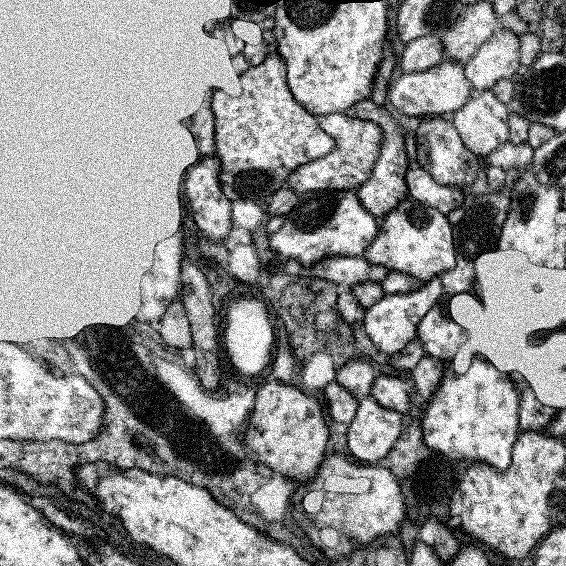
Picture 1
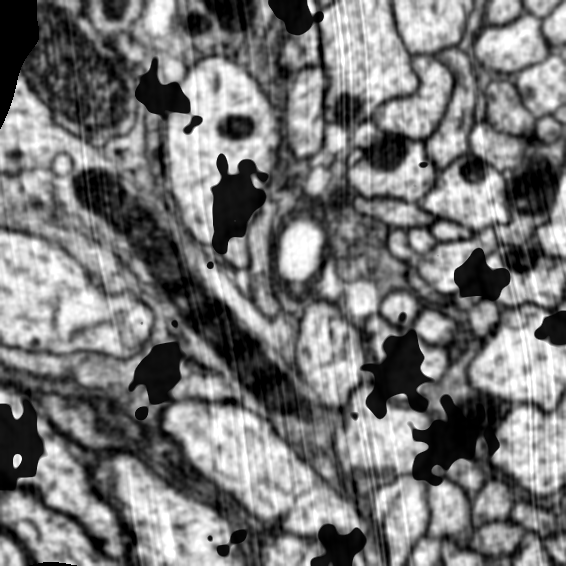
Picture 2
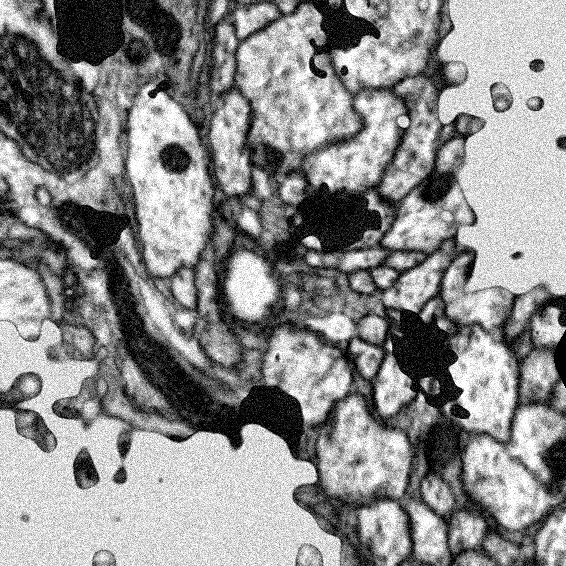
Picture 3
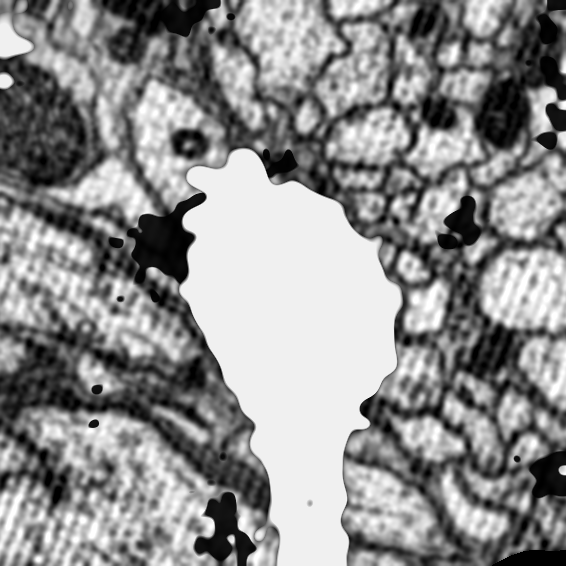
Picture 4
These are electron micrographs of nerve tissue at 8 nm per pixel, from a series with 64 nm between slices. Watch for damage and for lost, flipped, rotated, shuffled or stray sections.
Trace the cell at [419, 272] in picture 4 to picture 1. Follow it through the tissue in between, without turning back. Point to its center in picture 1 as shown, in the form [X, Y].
[394, 392]

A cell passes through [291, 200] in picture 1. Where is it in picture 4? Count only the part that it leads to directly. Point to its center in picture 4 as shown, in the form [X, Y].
[310, 115]

